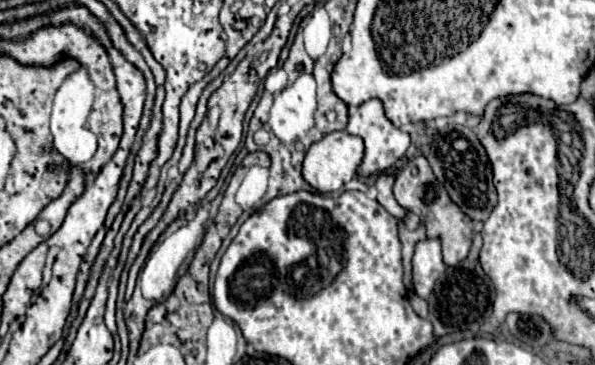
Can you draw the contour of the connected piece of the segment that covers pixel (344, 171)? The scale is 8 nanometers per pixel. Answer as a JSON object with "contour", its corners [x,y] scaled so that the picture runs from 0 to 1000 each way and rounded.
{"contour":[[[560,359],[519,403],[509,441],[509,485],[526,518],[539,529],[566,523],[600,479],[600,452],[607,452],[610,419],[613,392],[607,386],[607,375],[593,375],[583,359]]]}

